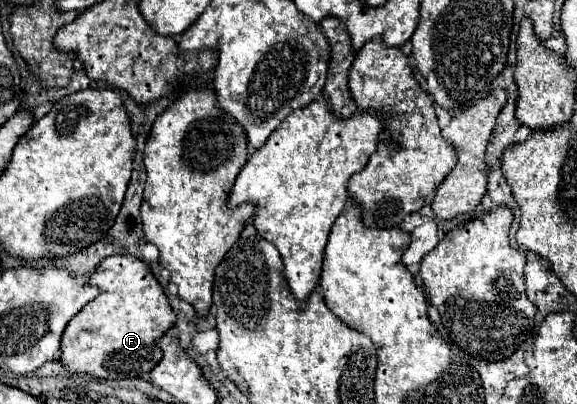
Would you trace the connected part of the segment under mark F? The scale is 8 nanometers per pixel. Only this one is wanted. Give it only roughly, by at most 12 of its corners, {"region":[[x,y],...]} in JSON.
{"region":[[110,255],[68,323],[70,373],[128,379],[176,323],[150,267]]}

